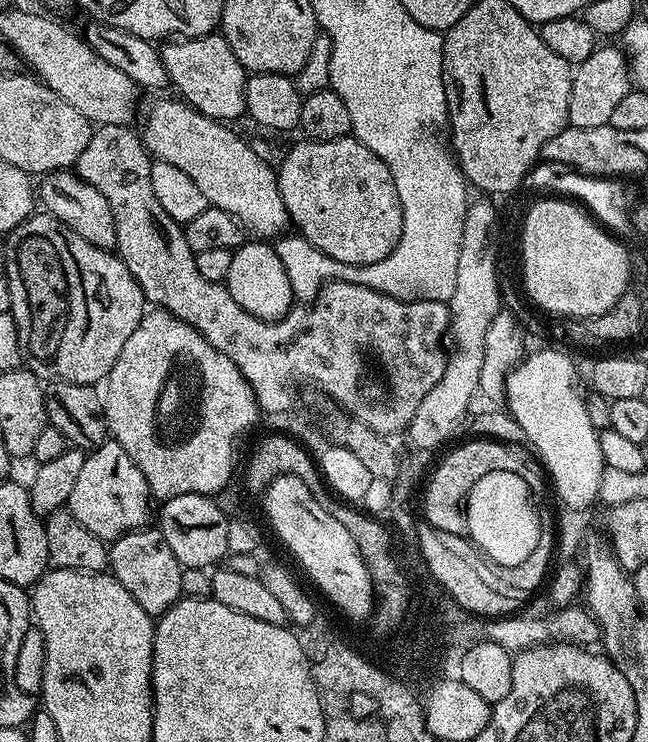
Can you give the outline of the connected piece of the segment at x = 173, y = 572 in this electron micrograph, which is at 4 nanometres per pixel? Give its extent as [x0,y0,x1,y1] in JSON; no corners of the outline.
[108,527,184,618]

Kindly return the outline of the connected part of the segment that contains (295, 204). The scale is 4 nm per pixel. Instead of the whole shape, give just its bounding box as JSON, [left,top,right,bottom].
[276,134,402,264]

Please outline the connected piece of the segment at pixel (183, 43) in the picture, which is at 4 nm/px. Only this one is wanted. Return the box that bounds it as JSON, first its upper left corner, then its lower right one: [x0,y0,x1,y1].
[160,34,249,122]

